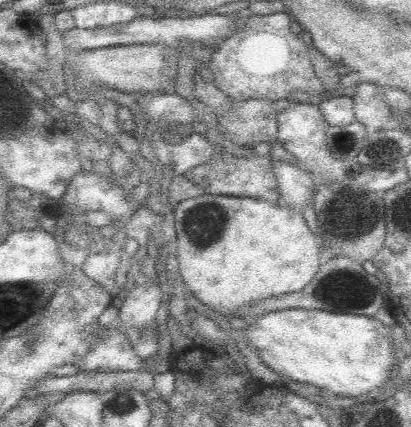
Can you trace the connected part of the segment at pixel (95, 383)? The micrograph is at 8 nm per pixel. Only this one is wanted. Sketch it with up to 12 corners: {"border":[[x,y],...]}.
{"border":[[64,371],[42,379],[26,395],[96,393],[120,383],[154,389],[154,371]]}

